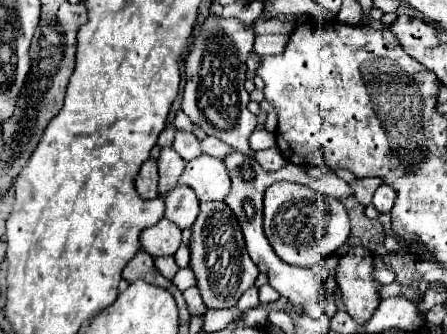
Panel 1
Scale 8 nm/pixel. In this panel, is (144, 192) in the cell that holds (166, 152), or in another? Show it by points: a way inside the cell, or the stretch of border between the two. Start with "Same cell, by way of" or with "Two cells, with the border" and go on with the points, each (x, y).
Two cells, with the border (157, 160), (159, 174), (158, 192), (160, 196)

